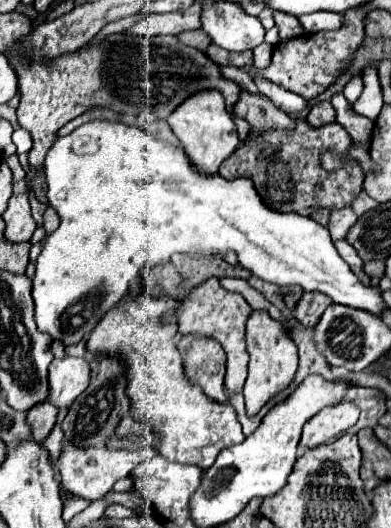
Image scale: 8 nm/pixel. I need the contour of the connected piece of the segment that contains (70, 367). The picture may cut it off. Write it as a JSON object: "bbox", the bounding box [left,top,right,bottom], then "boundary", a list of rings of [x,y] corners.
{"bbox":[49,357,89,409],"boundary":[[[79,357],[53,359],[49,365],[49,397],[57,409],[67,409],[89,385],[89,363]]]}

